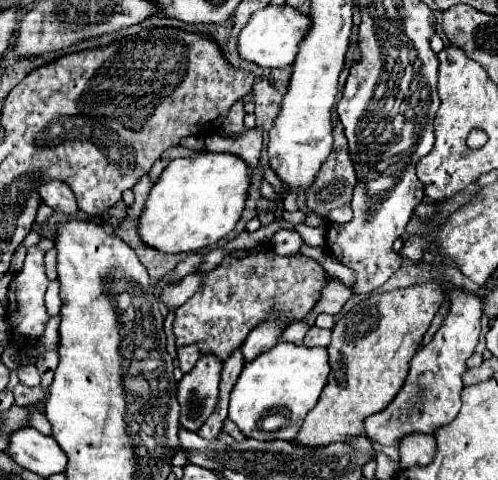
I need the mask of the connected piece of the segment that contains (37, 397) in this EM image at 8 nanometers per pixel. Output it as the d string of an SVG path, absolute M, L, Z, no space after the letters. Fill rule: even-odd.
M26 385L14 387L16 405L36 405L36 403L42 403L44 399L46 399L46 395L40 387L26 387Z

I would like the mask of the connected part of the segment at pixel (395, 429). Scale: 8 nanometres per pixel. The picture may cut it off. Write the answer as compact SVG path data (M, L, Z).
M448 291L452 293L450 315L444 319L442 327L436 331L434 339L424 345L410 361L408 377L392 399L392 403L376 415L364 421L366 437L386 445L398 445L410 433L434 435L440 427L448 425L462 407L460 393L464 389L462 375L466 373L466 359L474 355L480 337L482 321L482 301L468 291Z

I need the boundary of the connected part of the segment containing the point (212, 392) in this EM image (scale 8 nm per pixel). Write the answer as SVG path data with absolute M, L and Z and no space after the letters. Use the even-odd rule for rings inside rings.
M206 353L198 359L194 369L178 383L180 423L188 431L198 431L218 405L218 385L222 373L222 359Z

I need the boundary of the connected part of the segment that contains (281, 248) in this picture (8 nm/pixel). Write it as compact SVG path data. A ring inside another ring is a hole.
M280 229L270 239L270 247L276 255L294 255L294 253L300 251L302 245L304 245L302 237L296 231L290 231L290 229Z

